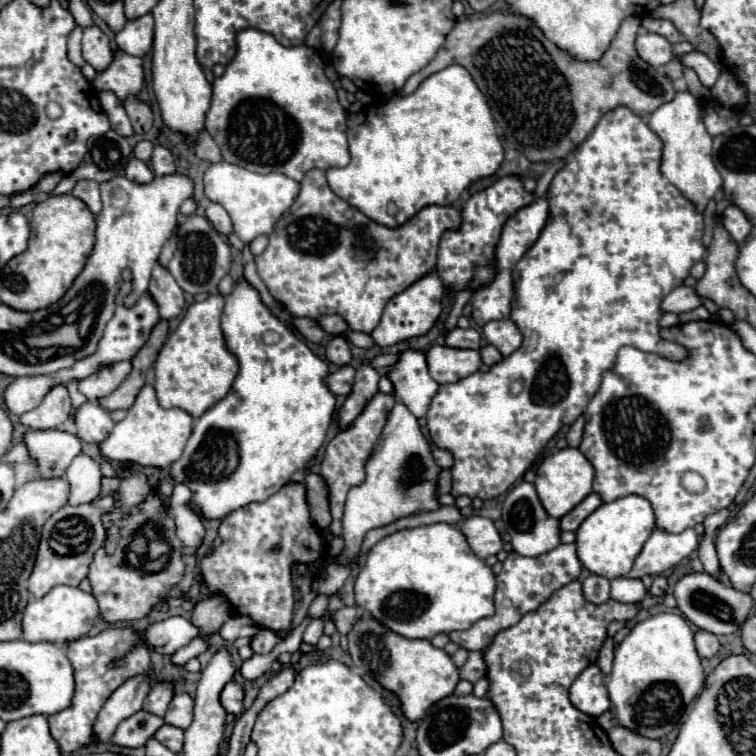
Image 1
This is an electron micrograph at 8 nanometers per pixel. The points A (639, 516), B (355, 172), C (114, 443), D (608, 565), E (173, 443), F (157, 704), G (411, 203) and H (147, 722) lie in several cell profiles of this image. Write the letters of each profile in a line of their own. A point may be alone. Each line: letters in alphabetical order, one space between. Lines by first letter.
A D
B G
C E
F
H

